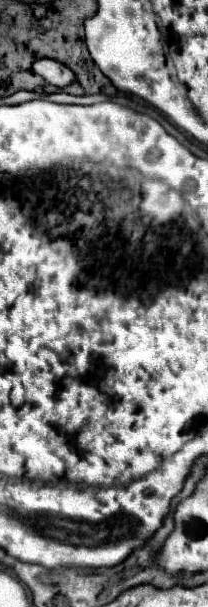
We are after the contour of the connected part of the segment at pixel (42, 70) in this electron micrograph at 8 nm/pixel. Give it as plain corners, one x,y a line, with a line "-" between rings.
37,59
33,63
33,71
55,87
67,87
75,81
75,73
55,59

